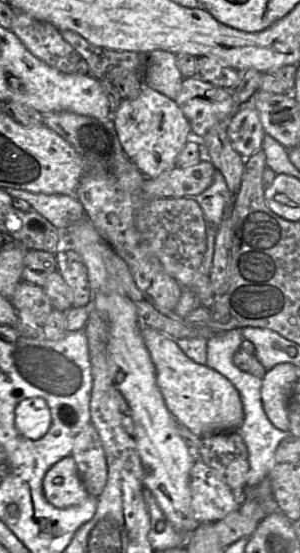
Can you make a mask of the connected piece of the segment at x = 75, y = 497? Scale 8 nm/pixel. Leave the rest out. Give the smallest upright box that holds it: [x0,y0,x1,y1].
[43,456,90,509]

